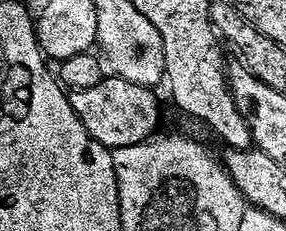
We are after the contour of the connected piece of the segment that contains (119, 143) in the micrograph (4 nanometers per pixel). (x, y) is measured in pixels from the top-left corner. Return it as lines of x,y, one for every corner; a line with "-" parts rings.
111,73
93,85
93,89
71,91
69,98
81,125
85,125
98,143
114,149
143,143
160,130
159,103
155,100
155,93
150,87
125,81
120,75

